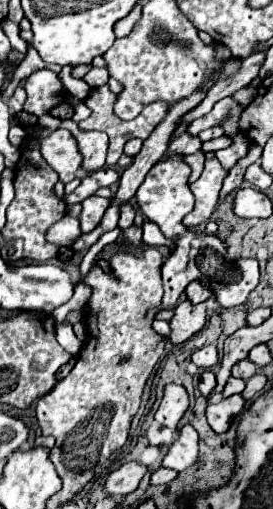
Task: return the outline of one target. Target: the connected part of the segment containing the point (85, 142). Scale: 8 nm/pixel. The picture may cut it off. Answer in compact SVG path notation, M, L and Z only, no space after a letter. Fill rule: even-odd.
M71 119L63 121L59 128L71 131L71 135L77 139L77 147L79 147L79 153L83 157L83 163L81 163L83 171L91 173L91 171L97 171L105 165L107 135L103 135L99 131L83 131L81 133L77 123Z

